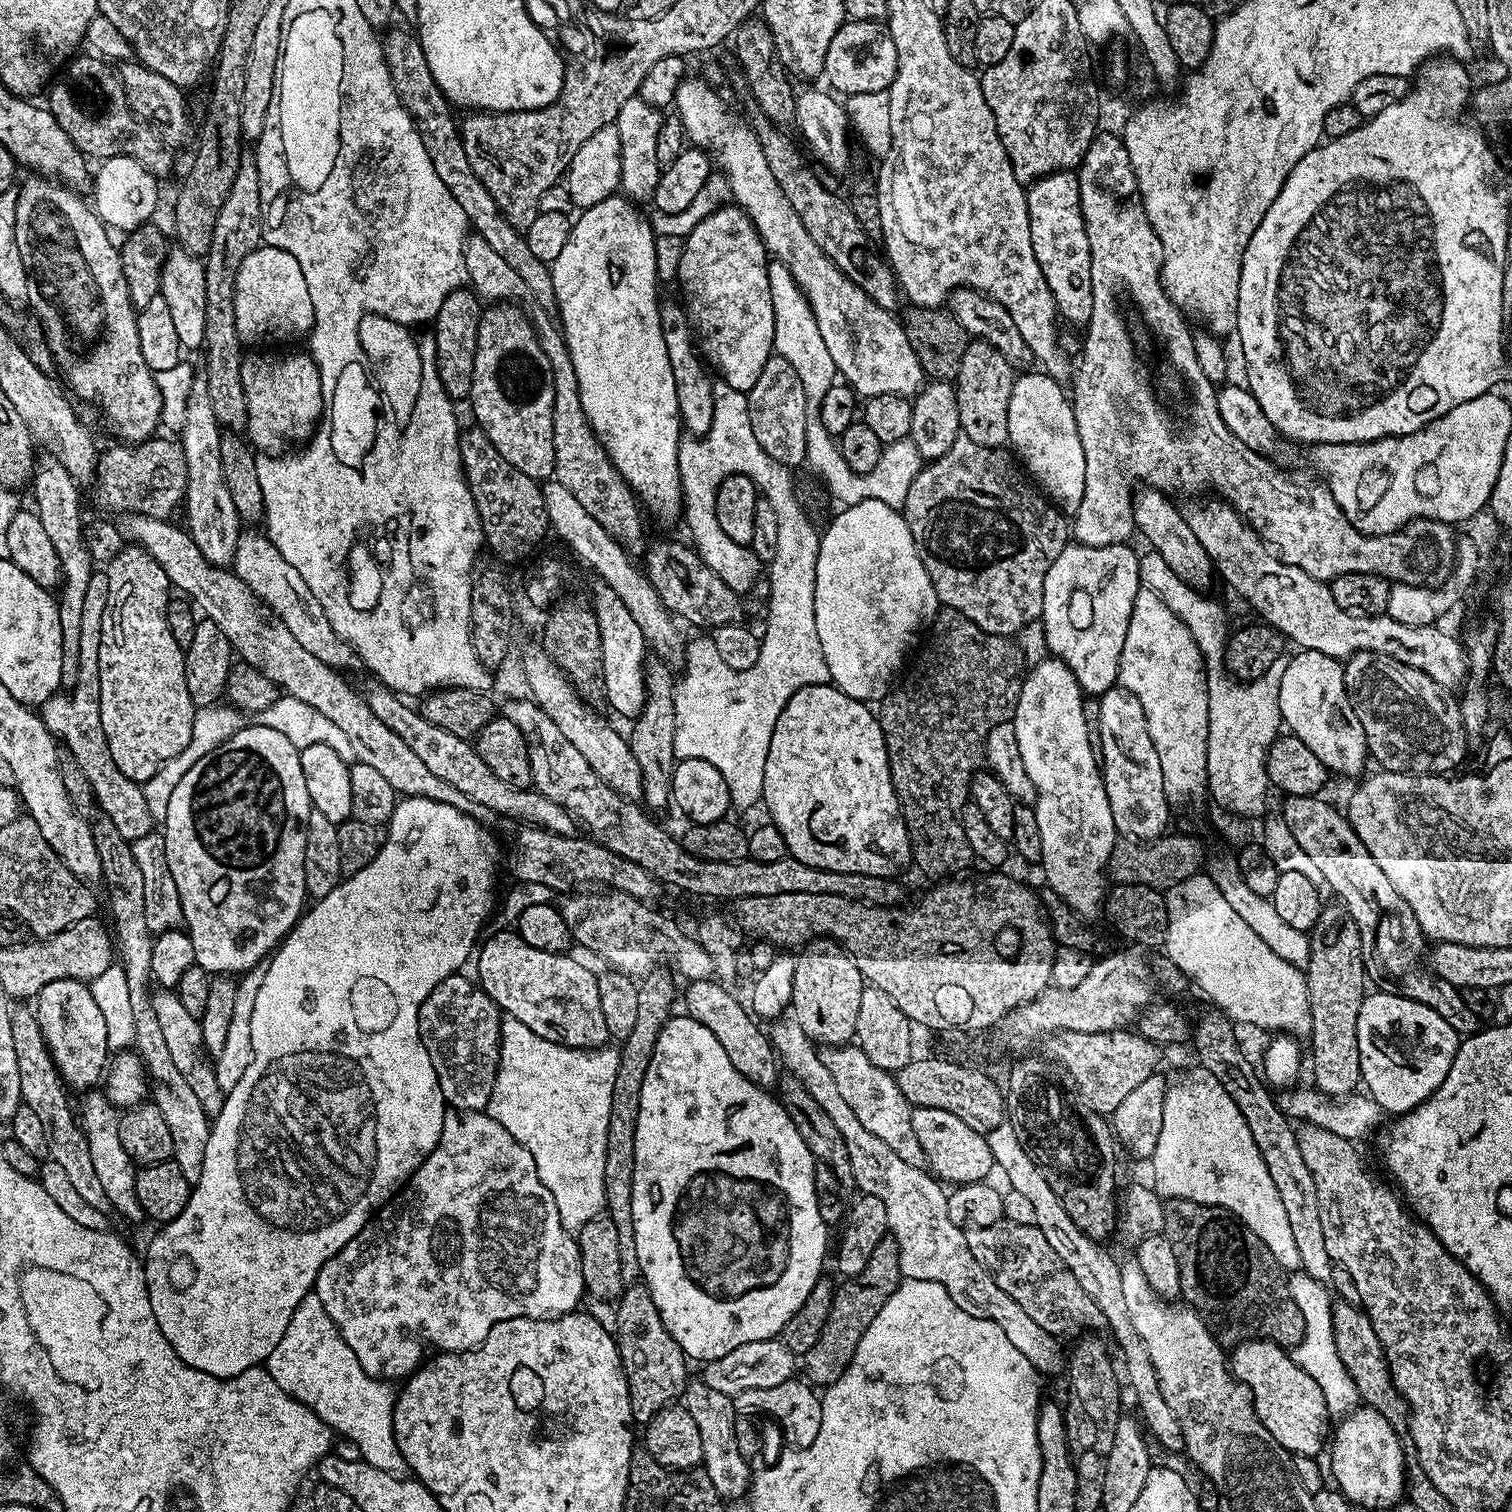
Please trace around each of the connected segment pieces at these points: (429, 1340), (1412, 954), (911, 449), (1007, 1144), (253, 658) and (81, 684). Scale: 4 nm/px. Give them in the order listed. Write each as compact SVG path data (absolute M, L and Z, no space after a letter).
M448 1110L444 1114L442 1134L440 1135L438 1146L423 1160L419 1170L413 1172L407 1184L403 1185L387 1204L376 1209L372 1219L366 1222L366 1226L362 1226L362 1230L358 1230L358 1234L354 1234L354 1238L350 1238L350 1242L346 1242L346 1246L342 1246L342 1250L338 1250L338 1254L334 1254L334 1258L330 1258L326 1262L326 1266L322 1266L322 1270L316 1279L314 1295L322 1302L322 1306L326 1306L326 1314L330 1314L330 1318L337 1330L340 1331L340 1337L344 1339L346 1346L350 1346L350 1350L354 1350L354 1358L358 1358L358 1362L362 1362L362 1370L366 1370L366 1374L377 1376L380 1380L400 1382L411 1376L420 1367L425 1359L426 1353L424 1351L427 1348L436 1348L432 1350L439 1350L440 1352L468 1352L471 1348L477 1348L486 1338L486 1334L490 1334L490 1330L498 1322L506 1322L519 1316L534 1316L537 1318L563 1316L564 1313L573 1311L579 1305L576 1303L579 1302L580 1296L583 1297L585 1295L585 1290L584 1283L582 1282L582 1262L580 1261L580 1246L577 1237L569 1234L562 1226L562 1218L558 1218L558 1206L554 1206L554 1194L550 1194L550 1190L546 1190L546 1186L542 1186L542 1178L538 1178L538 1166L534 1166L534 1158L530 1154L530 1150L526 1150L526 1146L518 1143L501 1124L494 1122L494 1118L490 1118L487 1111L458 1112Z
M1319 795L1289 796L1283 801L1282 818L1286 826L1290 826L1290 834L1294 834L1298 846L1302 846L1303 852L1318 865L1324 884L1340 895L1337 896L1339 903L1348 909L1358 926L1364 975L1371 987L1422 1002L1422 1006L1430 1006L1430 1010L1441 1016L1461 1037L1473 1036L1480 1031L1482 1020L1464 1004L1463 991L1433 975L1422 956L1420 960L1426 937L1418 926L1418 918L1414 918L1414 910L1410 910L1406 898L1390 886L1390 878L1382 874L1382 866L1374 862L1362 838L1358 838L1349 824L1347 815L1320 799L1324 798Z
M772 258L768 262L768 277L770 278L770 298L774 302L774 349L775 355L786 358L790 366L794 366L798 378L802 382L802 390L808 399L806 410L806 454L807 467L812 467L822 479L828 483L828 492L837 500L837 505L847 506L877 500L886 502L886 506L897 510L903 509L906 494L910 494L910 482L919 474L922 461L918 448L909 438L893 444L884 445L882 458L878 458L878 466L869 472L855 472L846 466L840 458L839 447L834 446L834 438L822 426L820 403L830 390L837 375L834 358L830 358L830 350L826 350L826 342L822 342L822 333L818 330L818 322L810 310L810 302L802 294L798 282L794 282L794 274L786 270L782 261Z
M1011 1122L999 1124L994 1130L986 1133L988 1145L990 1146L990 1154L992 1155L993 1165L997 1169L1004 1171L1004 1176L1008 1179L1006 1182L1008 1188L1013 1188L1021 1192L1027 1200L1034 1205L1034 1211L1038 1218L1035 1224L1038 1230L1042 1230L1042 1234L1046 1234L1046 1242L1050 1242L1054 1254L1058 1254L1058 1258L1062 1258L1062 1262L1066 1262L1066 1266L1070 1270L1070 1274L1074 1274L1074 1278L1078 1278L1078 1284L1086 1290L1086 1294L1090 1294L1090 1298L1098 1306L1100 1313L1104 1315L1104 1321L1107 1327L1112 1327L1112 1334L1116 1338L1116 1344L1120 1347L1120 1352L1124 1355L1124 1368L1122 1364L1122 1372L1126 1377L1126 1384L1132 1387L1132 1392L1136 1395L1136 1402L1140 1406L1142 1420L1154 1435L1160 1439L1161 1444L1170 1452L1184 1452L1184 1435L1182 1434L1182 1426L1178 1422L1178 1418L1174 1418L1174 1410L1170 1410L1170 1405L1166 1402L1166 1398L1162 1398L1162 1390L1158 1382L1158 1374L1154 1370L1154 1362L1150 1362L1150 1354L1146 1354L1146 1346L1142 1342L1142 1338L1138 1334L1138 1330L1134 1330L1134 1322L1130 1322L1130 1313L1126 1310L1126 1302L1122 1298L1122 1270L1118 1260L1115 1260L1110 1253L1104 1249L1105 1245L1099 1240L1092 1240L1079 1226L1074 1222L1074 1218L1070 1218L1070 1214L1066 1212L1066 1206L1062 1206L1062 1202L1058 1198L1058 1194L1054 1194L1054 1190L1050 1190L1050 1182L1047 1175L1042 1171L1039 1164L1032 1159L1031 1154L1024 1149L1024 1143L1018 1138L1018 1134L1014 1130Z
M128 514L123 517L122 531L133 545L145 548L166 570L168 583L177 593L183 594L191 603L216 626L226 634L232 643L235 655L241 661L252 664L259 671L272 679L277 687L287 695L306 702L334 722L334 725L346 734L351 746L351 755L357 761L366 763L390 782L390 786L401 797L421 796L430 798L434 802L446 802L458 810L477 818L485 815L484 805L474 802L462 794L450 782L438 778L434 770L426 767L426 762L370 710L367 699L360 696L343 680L341 673L335 668L326 666L314 658L314 654L307 652L299 644L298 638L286 630L282 621L270 615L261 605L260 600L253 594L246 582L242 582L235 571L221 565L214 565L209 560L202 558L197 543L194 542L187 527L180 528L176 522L159 520L153 516L138 516Z
M104 570L93 571L83 599L82 630L79 631L78 678L71 685L72 696L51 696L39 709L46 730L50 730L57 741L82 766L86 782L90 782L92 793L103 815L108 816L122 834L122 838L134 841L154 832L154 821L146 804L143 787L134 783L122 770L118 770L114 758L110 758L110 746L106 746L106 734L102 730L100 713L100 683L98 682L98 649L102 646L102 618L110 611L110 582Z

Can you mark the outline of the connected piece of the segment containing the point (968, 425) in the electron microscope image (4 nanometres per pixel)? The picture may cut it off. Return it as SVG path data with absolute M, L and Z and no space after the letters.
M978 339L968 343L958 366L954 387L958 398L960 430L970 438L970 442L978 442L978 446L987 448L1004 448L1008 444L1008 411L1014 385L1016 376L1012 364L1006 362L1006 358L1002 358L994 346Z

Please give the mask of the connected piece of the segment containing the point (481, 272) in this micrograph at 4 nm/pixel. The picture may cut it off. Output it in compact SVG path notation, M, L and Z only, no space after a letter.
M469 235L464 242L466 274L473 292L484 302L511 302L524 309L528 321L534 326L546 358L550 358L550 370L554 382L554 478L581 506L586 506L586 514L594 518L609 532L613 540L624 542L628 535L640 524L641 507L636 494L625 482L624 476L610 462L606 450L598 442L594 430L588 425L582 410L582 400L578 394L578 376L574 374L574 362L564 341L564 333L557 321L530 294L530 286L522 282L514 269L504 261L486 242L486 238Z

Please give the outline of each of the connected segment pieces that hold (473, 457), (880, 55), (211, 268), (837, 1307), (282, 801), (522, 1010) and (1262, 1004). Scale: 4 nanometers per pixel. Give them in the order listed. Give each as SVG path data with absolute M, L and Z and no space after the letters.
M478 426L465 427L460 434L460 464L464 468L464 479L468 482L468 489L474 498L474 506L478 510L480 529L484 531L484 544L492 547L492 552L500 560L508 564L516 564L524 560L540 544L544 535L549 535L550 525L546 514L546 502L541 485L531 480L522 470L510 466L498 450L494 450L494 442L486 438L484 431Z
M848 20L840 27L838 34L834 34L834 42L830 42L830 50L824 59L823 79L828 80L827 87L833 93L844 92L845 97L863 92L883 92L892 85L897 64L898 50L894 50L894 42L883 23L875 20Z
M244 150L240 154L238 174L230 186L230 194L218 214L212 245L207 256L203 257L206 274L206 334L202 345L206 358L204 375L210 390L210 402L214 405L214 418L218 418L224 430L240 430L248 423L246 390L242 386L242 362L246 352L238 338L238 326L234 326L234 286L238 266L246 262L246 254L261 247L263 218L256 152Z
M889 1234L882 1238L882 1242L878 1242L865 1268L858 1275L847 1277L843 1281L844 1285L841 1283L837 1287L830 1306L830 1318L826 1318L822 1334L818 1334L818 1342L814 1342L814 1346L810 1346L810 1350L803 1353L802 1368L803 1371L804 1368L808 1371L807 1379L813 1385L827 1386L842 1378L854 1358L854 1350L858 1350L858 1342L862 1342L862 1334L866 1334L878 1310L886 1306L890 1294L898 1290L901 1279L900 1247L896 1239Z
M249 723L228 741L222 742L212 753L206 754L193 773L183 775L178 786L171 795L170 806L167 807L166 818L162 823L162 833L165 838L167 865L170 866L171 877L178 886L181 898L183 927L188 933L190 942L194 942L194 958L198 966L202 966L210 974L243 974L249 972L254 965L261 963L279 945L280 941L292 931L297 920L305 911L306 878L302 870L302 862L306 854L306 830L313 806L310 794L306 790L306 781L302 774L300 751L277 730L268 726Z
M515 930L496 932L486 940L479 945L475 957L478 962L476 980L501 1013L518 1018L518 1022L522 1022L522 1026L530 1026L534 1034L571 1048L602 1048L609 1043L606 1018L602 1014L602 1002L598 999L595 971L591 972L586 965L579 964L572 954L534 950L534 946L530 946L530 942L523 940Z
M1197 874L1164 892L1168 925L1162 945L1167 959L1208 995L1209 1005L1233 1022L1248 1020L1252 1028L1276 1029L1281 1036L1311 1037L1305 973L1278 958L1222 898L1207 874Z

